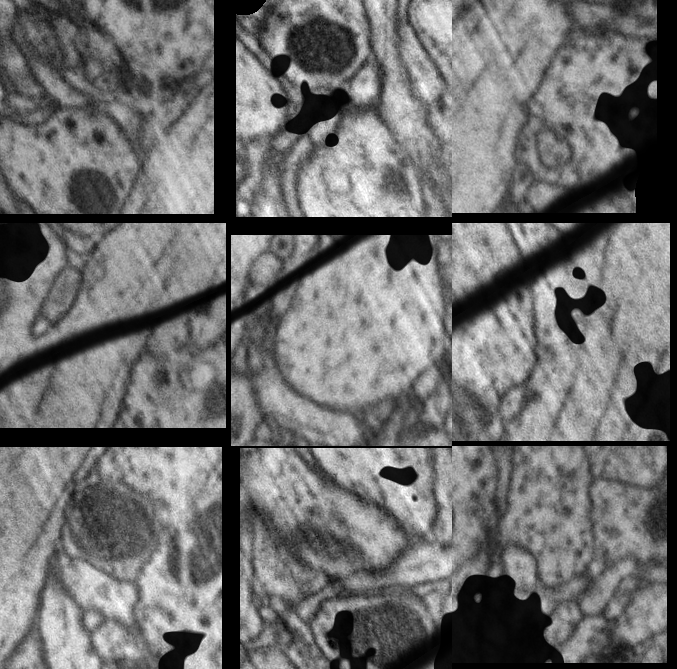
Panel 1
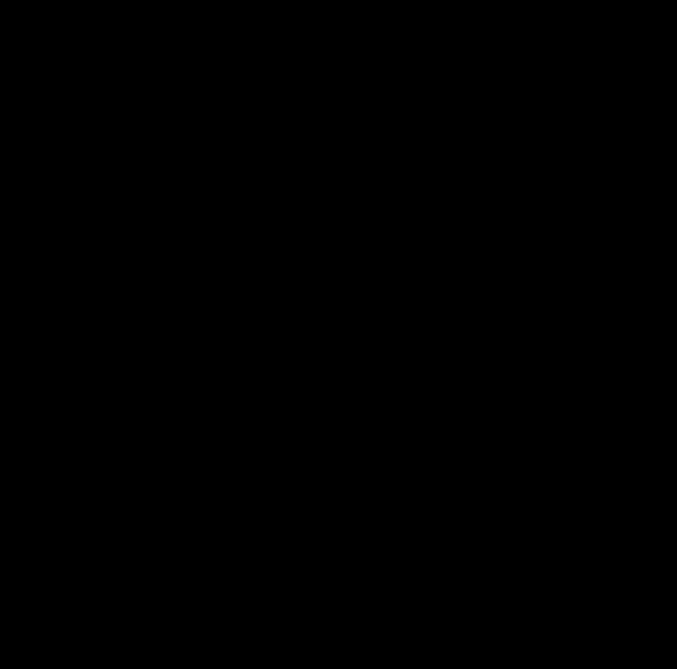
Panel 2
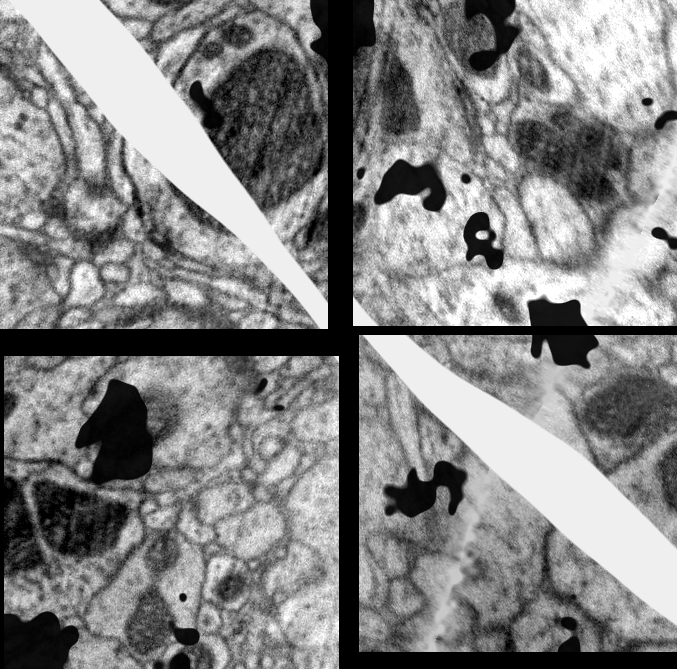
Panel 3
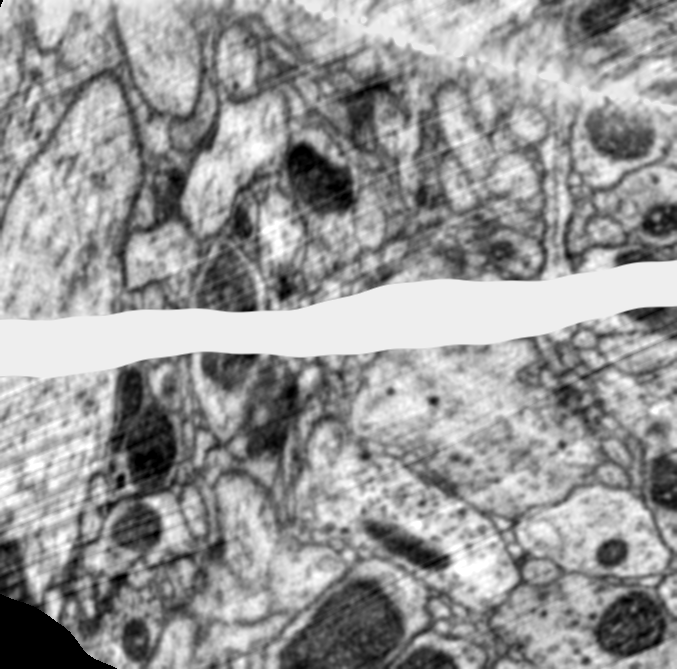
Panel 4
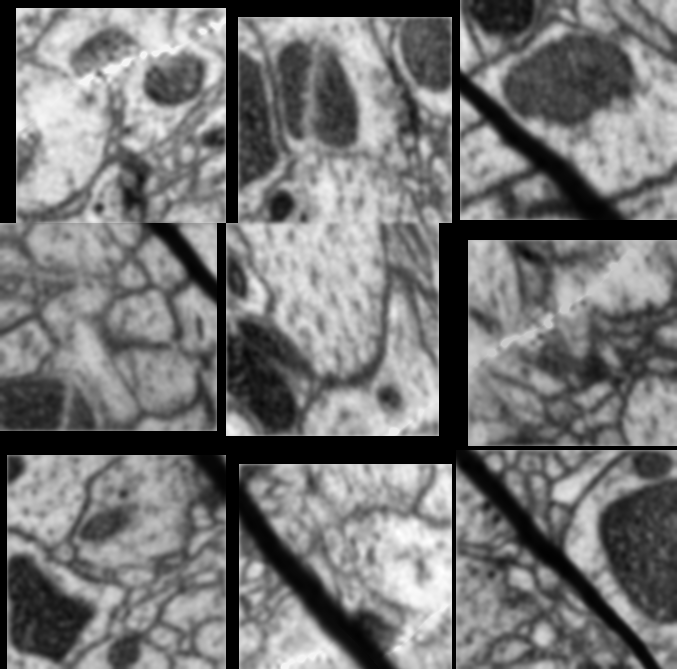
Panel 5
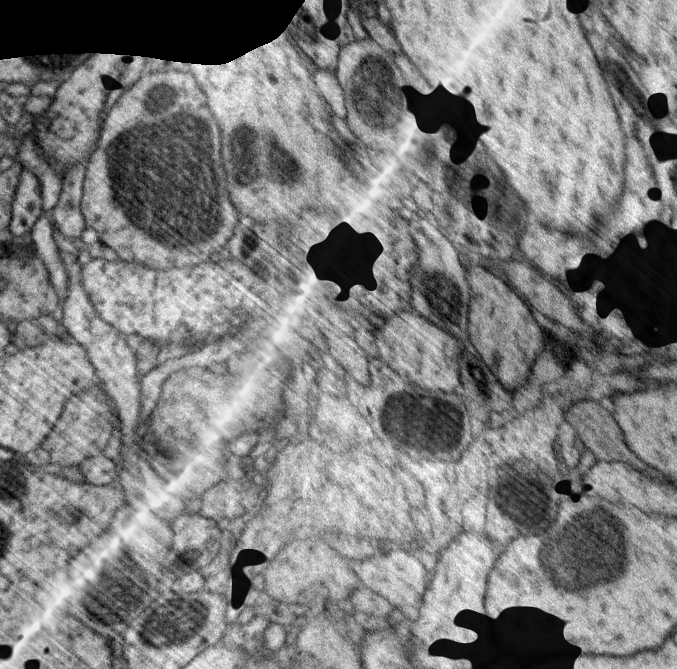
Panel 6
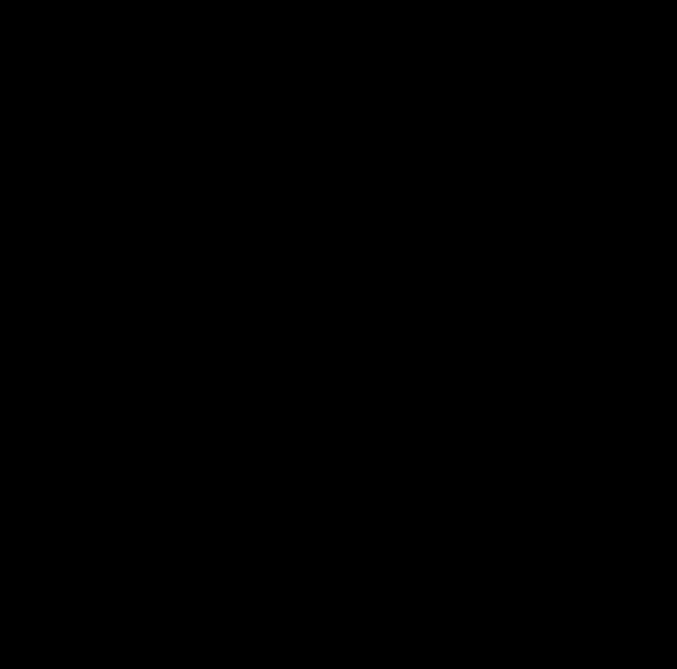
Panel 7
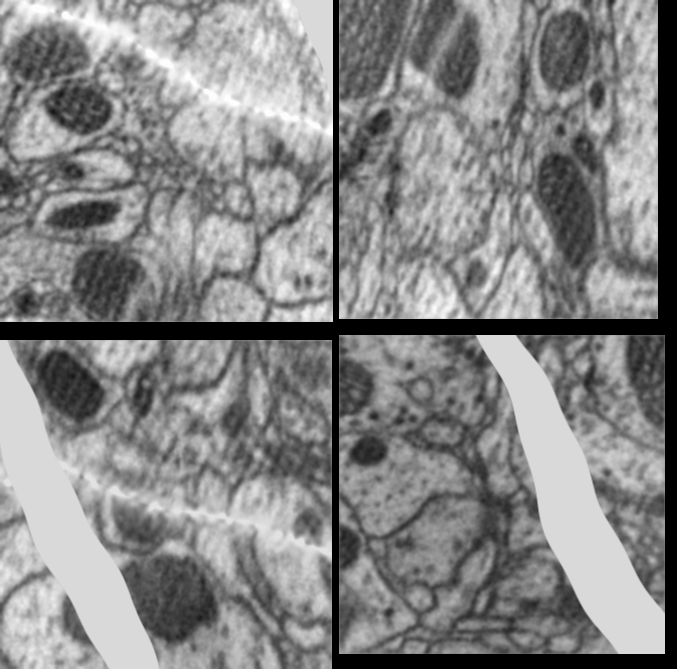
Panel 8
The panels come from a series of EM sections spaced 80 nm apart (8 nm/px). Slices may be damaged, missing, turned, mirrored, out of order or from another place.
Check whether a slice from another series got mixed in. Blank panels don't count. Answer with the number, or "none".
1

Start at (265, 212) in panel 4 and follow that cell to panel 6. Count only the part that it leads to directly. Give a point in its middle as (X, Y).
(426, 354)

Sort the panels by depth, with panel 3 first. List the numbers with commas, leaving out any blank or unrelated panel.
3, 5, 8, 6, 4

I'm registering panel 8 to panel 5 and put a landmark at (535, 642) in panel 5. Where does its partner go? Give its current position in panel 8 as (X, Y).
(454, 434)

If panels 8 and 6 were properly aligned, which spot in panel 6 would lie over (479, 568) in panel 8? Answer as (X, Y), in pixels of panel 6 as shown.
(141, 414)

